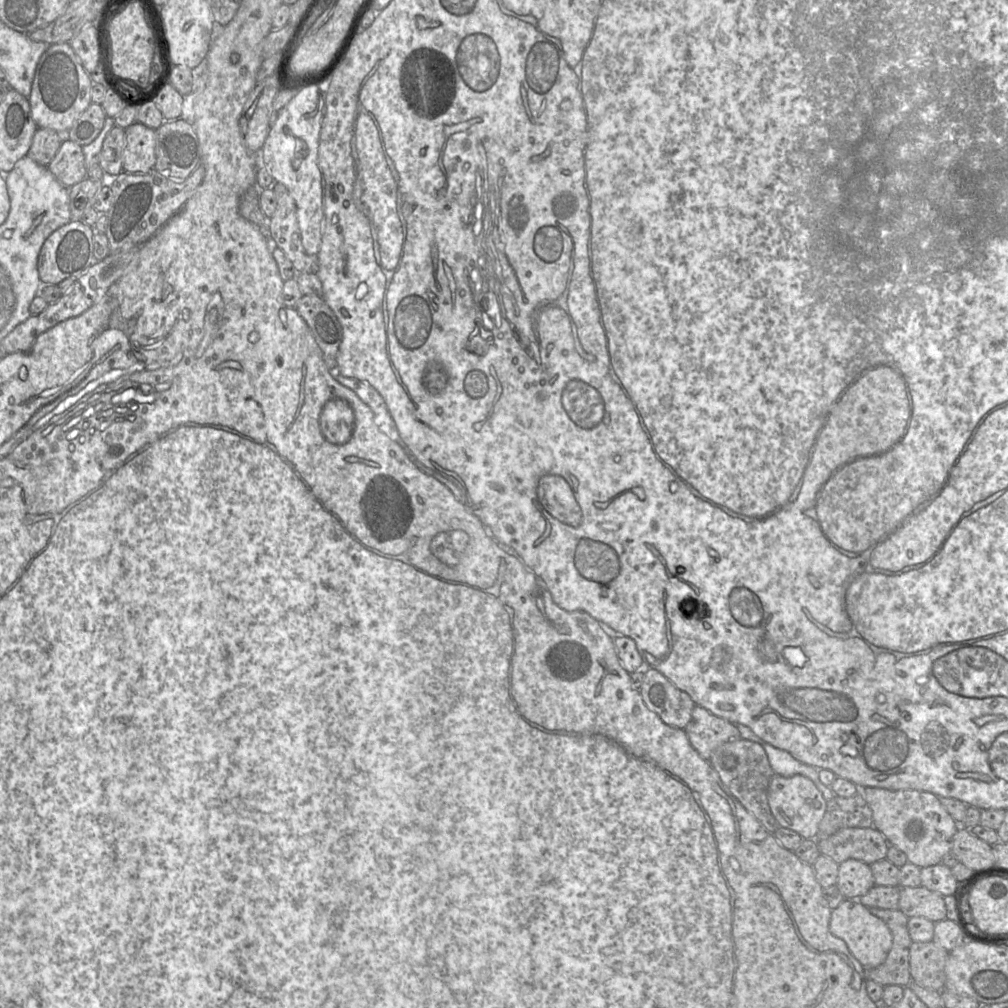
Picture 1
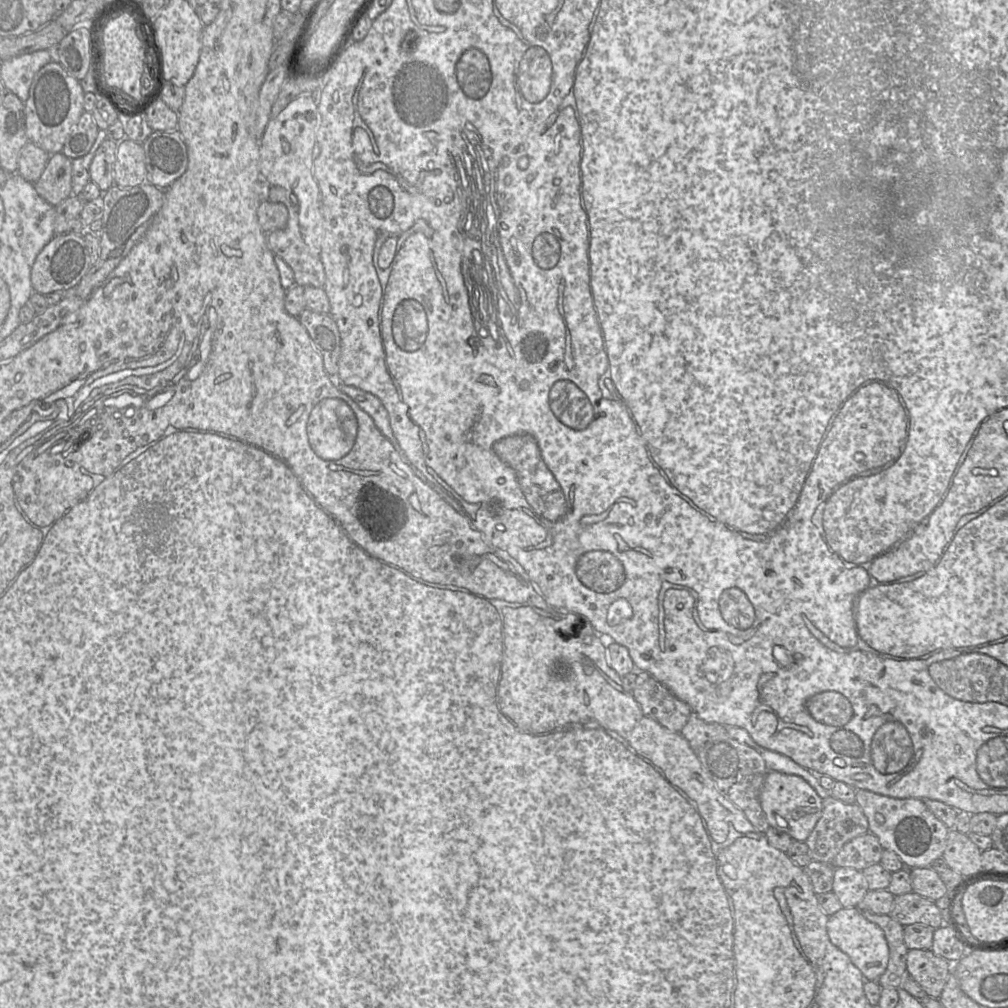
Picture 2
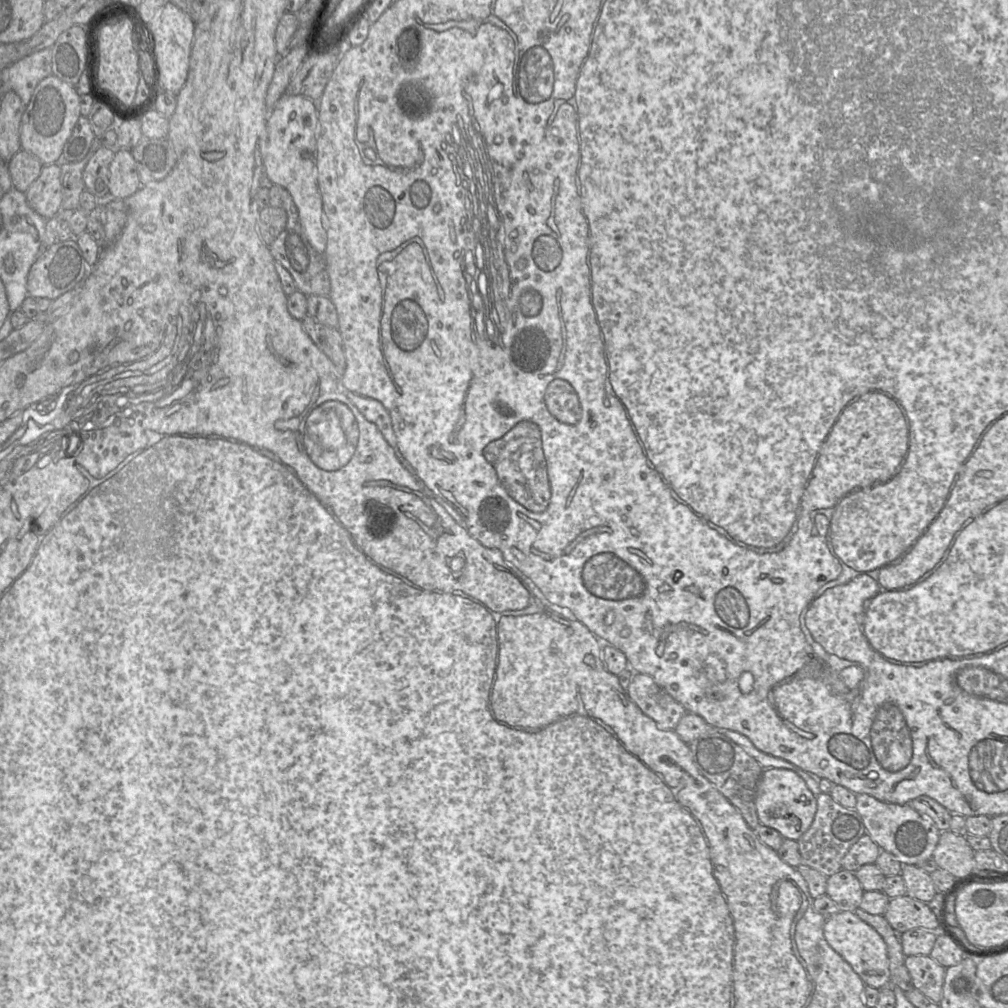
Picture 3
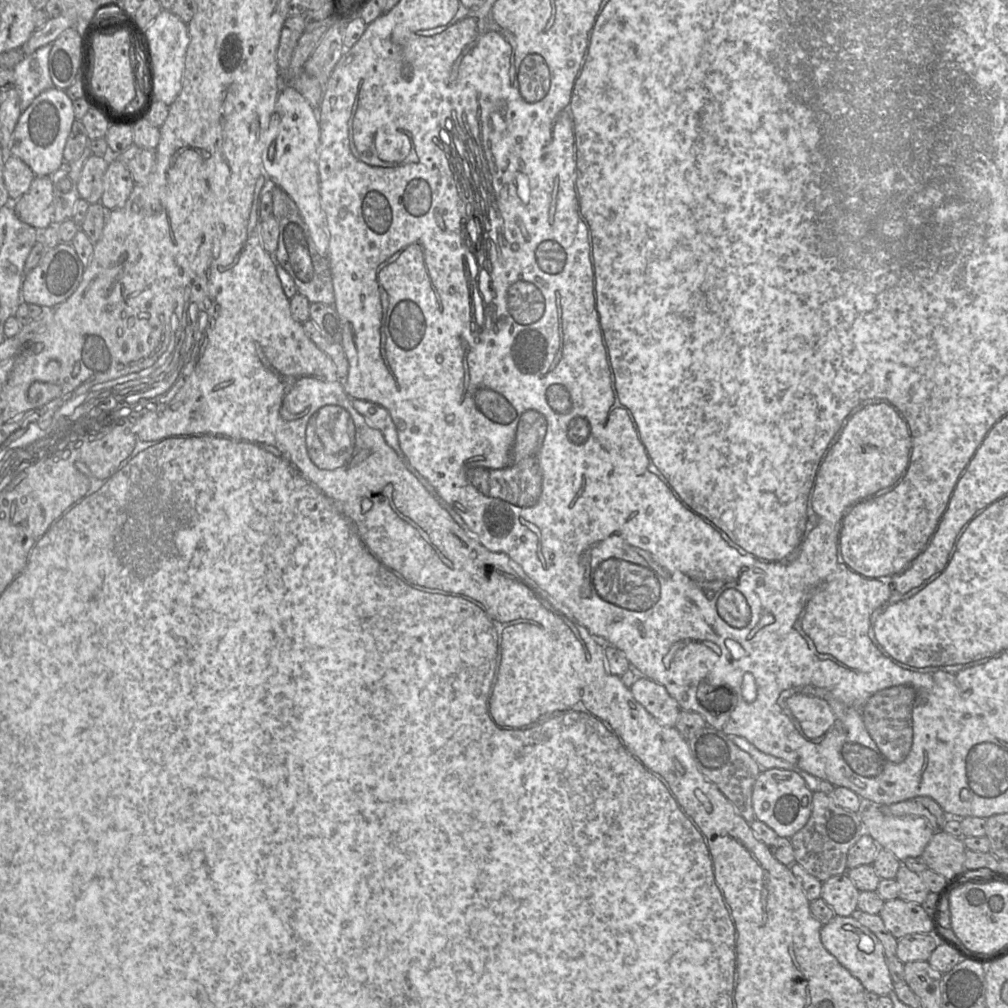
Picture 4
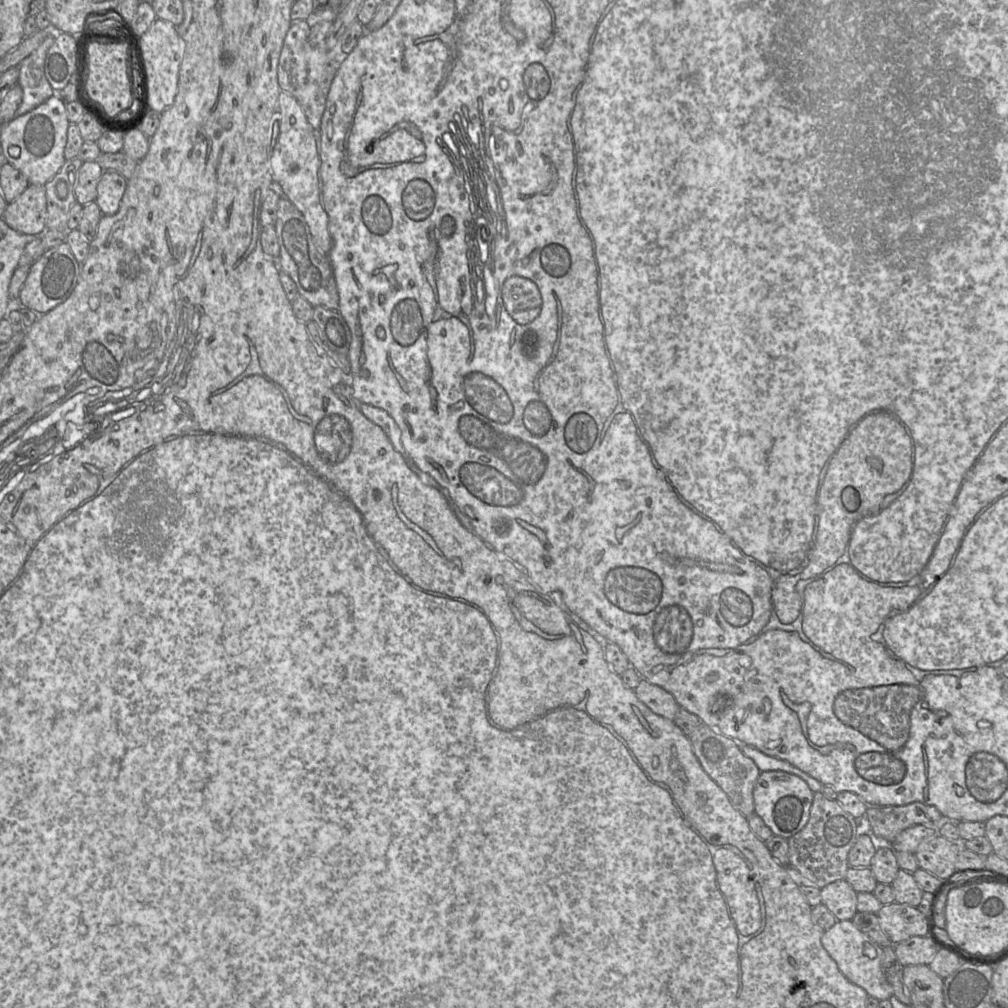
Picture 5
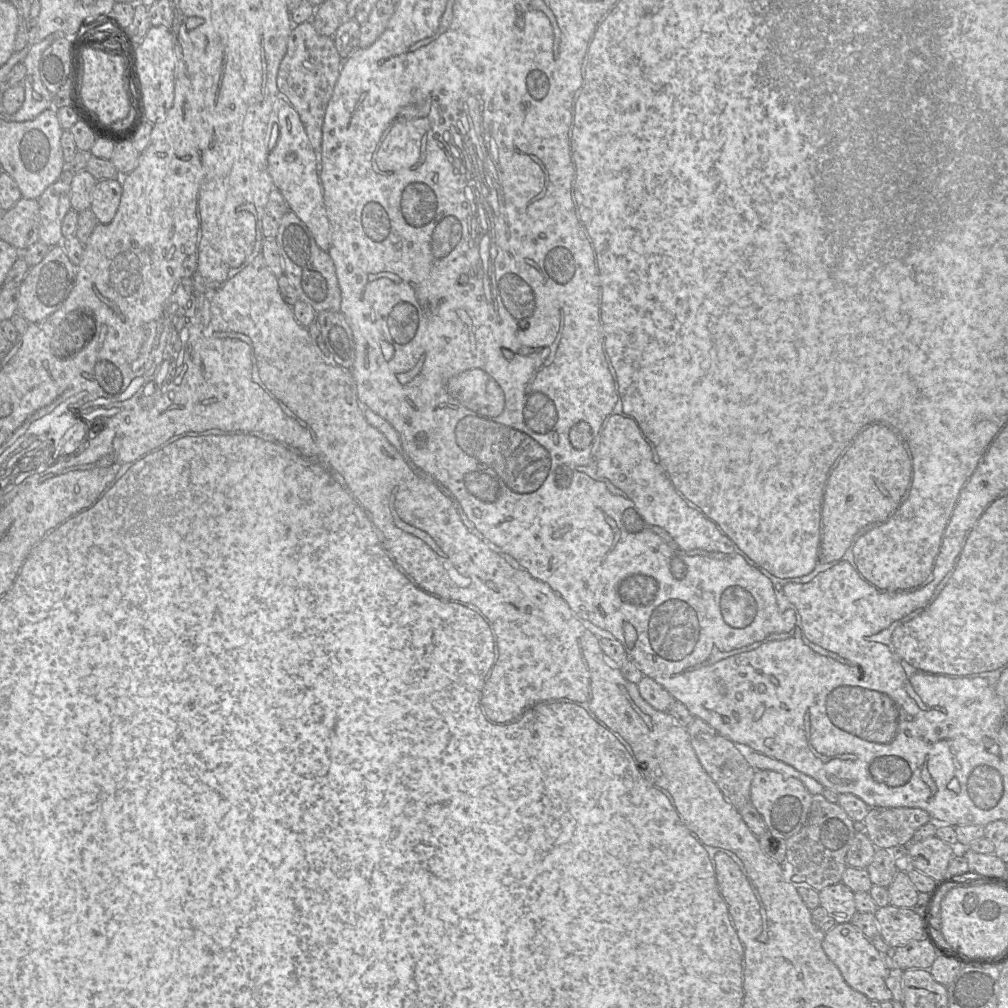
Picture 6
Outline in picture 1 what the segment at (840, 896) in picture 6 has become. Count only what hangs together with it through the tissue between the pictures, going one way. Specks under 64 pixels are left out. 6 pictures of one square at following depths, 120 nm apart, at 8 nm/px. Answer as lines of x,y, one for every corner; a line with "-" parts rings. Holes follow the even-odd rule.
857,859
843,861
836,885
846,899
859,899
875,885
871,865

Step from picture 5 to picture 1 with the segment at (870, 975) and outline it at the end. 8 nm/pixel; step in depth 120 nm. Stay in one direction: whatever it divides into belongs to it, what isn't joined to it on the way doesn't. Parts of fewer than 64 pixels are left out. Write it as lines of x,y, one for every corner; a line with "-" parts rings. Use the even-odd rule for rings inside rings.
844,899
832,910
829,924
832,935
845,942
849,951
865,969
873,969
881,965
892,946
890,929
882,919
872,915
869,909
858,899

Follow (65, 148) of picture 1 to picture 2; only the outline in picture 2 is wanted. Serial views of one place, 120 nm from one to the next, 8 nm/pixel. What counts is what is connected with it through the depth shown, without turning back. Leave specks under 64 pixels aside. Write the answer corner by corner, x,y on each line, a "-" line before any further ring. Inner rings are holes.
62,152
50,155
40,178
34,183
41,198
56,207
72,194
72,159

